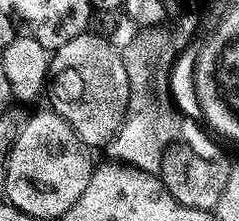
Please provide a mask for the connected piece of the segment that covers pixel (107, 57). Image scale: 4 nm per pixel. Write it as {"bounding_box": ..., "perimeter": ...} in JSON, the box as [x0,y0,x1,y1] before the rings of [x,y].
{"bounding_box":[45,33,129,149],"perimeter":[[[84,33],[77,37],[73,37],[73,41],[61,45],[50,56],[45,95],[47,99],[48,97],[51,98],[51,103],[49,103],[50,110],[57,112],[65,121],[69,121],[73,133],[77,133],[77,137],[81,137],[81,141],[87,148],[96,149],[95,147],[99,147],[99,149],[103,149],[111,142],[112,137],[119,132],[121,125],[123,124],[123,118],[127,112],[127,106],[129,105],[129,77],[125,73],[125,65],[123,64],[123,55],[121,54],[120,48],[117,47],[110,38],[102,39],[99,35],[91,34],[92,33]]]}

